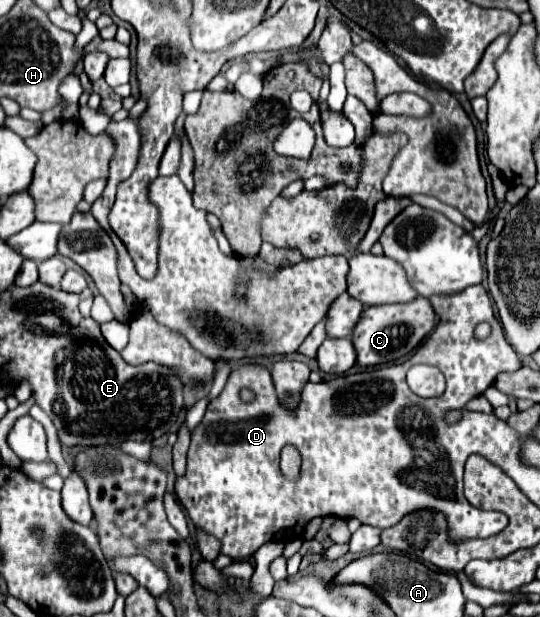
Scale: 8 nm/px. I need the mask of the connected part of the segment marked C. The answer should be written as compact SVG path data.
M419 296L407 304L389 306L369 306L361 312L361 320L353 330L353 344L357 350L357 362L361 366L377 366L385 362L395 362L405 354L413 352L425 336L435 328L435 312L427 298Z

